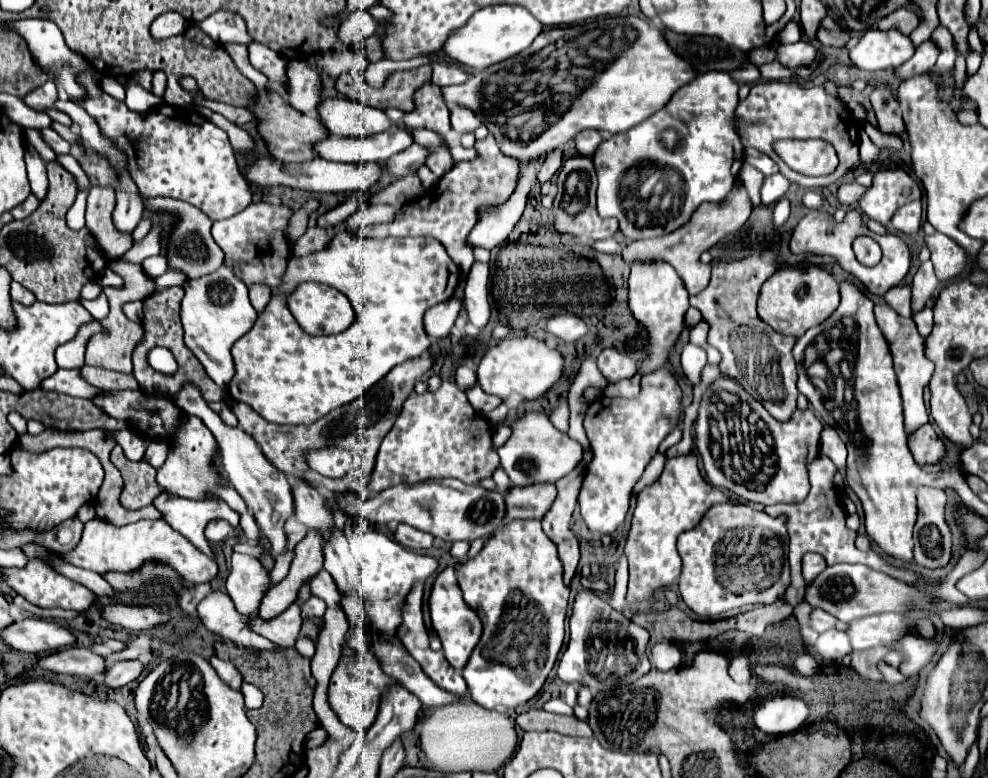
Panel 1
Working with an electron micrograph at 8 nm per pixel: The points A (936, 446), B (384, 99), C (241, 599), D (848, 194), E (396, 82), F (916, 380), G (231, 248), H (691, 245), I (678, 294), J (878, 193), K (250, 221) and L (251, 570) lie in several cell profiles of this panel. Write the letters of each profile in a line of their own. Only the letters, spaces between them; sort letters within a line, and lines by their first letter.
A
B E
C L
D
F
G K
H
I
J

